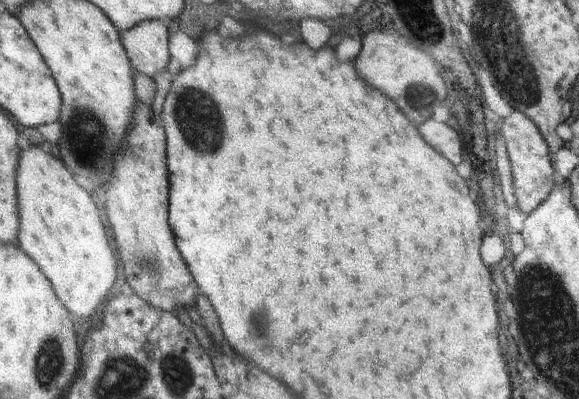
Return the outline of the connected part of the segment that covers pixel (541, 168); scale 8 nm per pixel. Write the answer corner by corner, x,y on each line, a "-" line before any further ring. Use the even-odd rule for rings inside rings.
511,109
511,113
502,120
500,130
502,130
506,142
506,156
511,162
518,215
525,216
534,211
540,203
544,203
552,190
555,172
552,172
550,158
548,158
549,146
546,146
544,136
540,136
541,132
537,124
526,113
516,109

